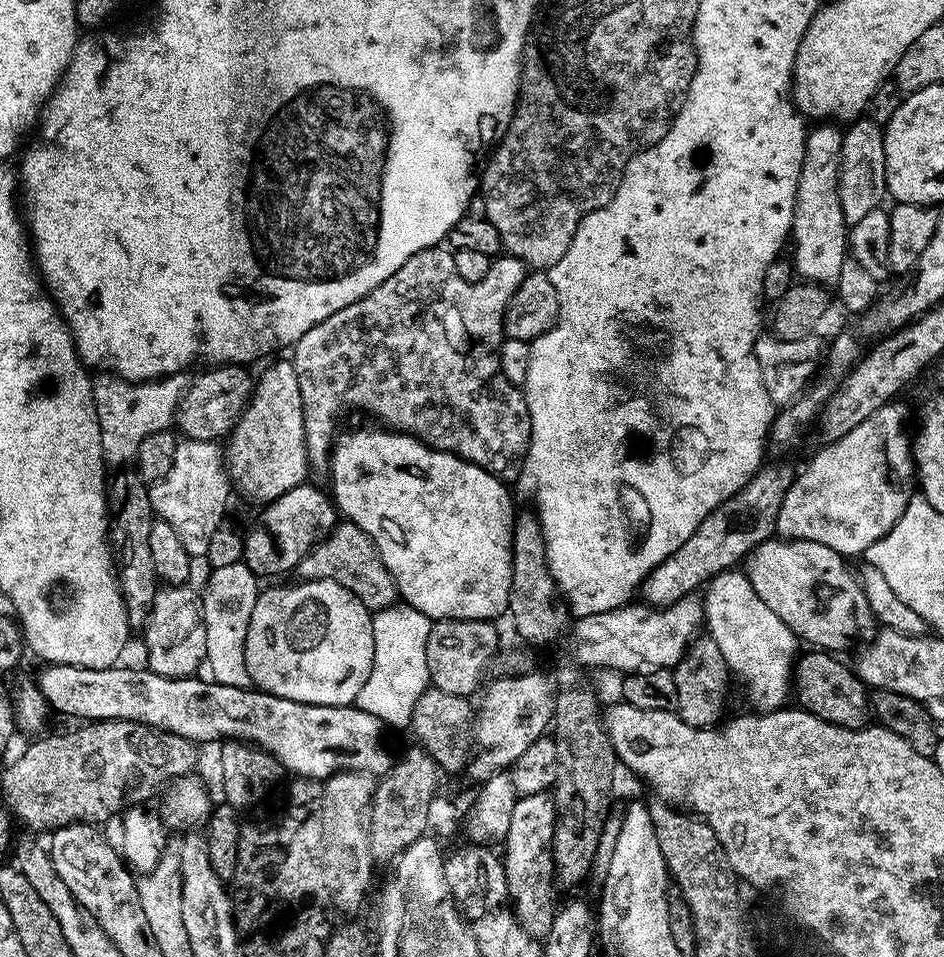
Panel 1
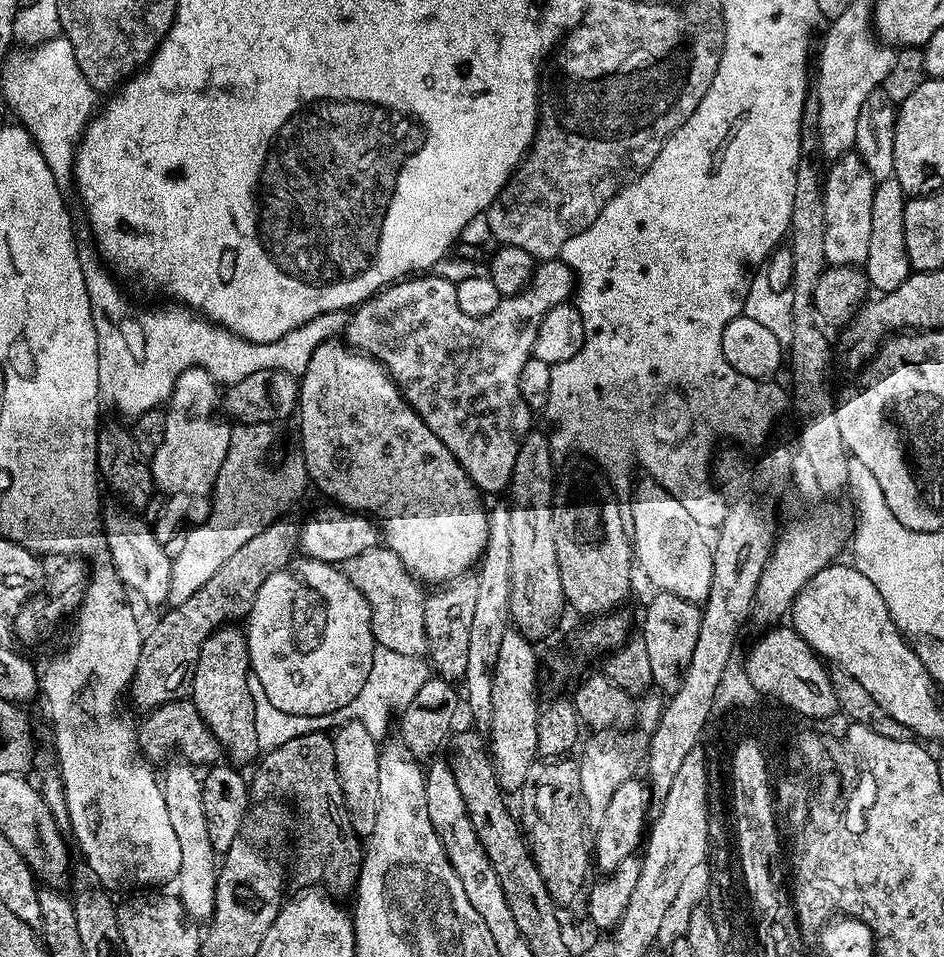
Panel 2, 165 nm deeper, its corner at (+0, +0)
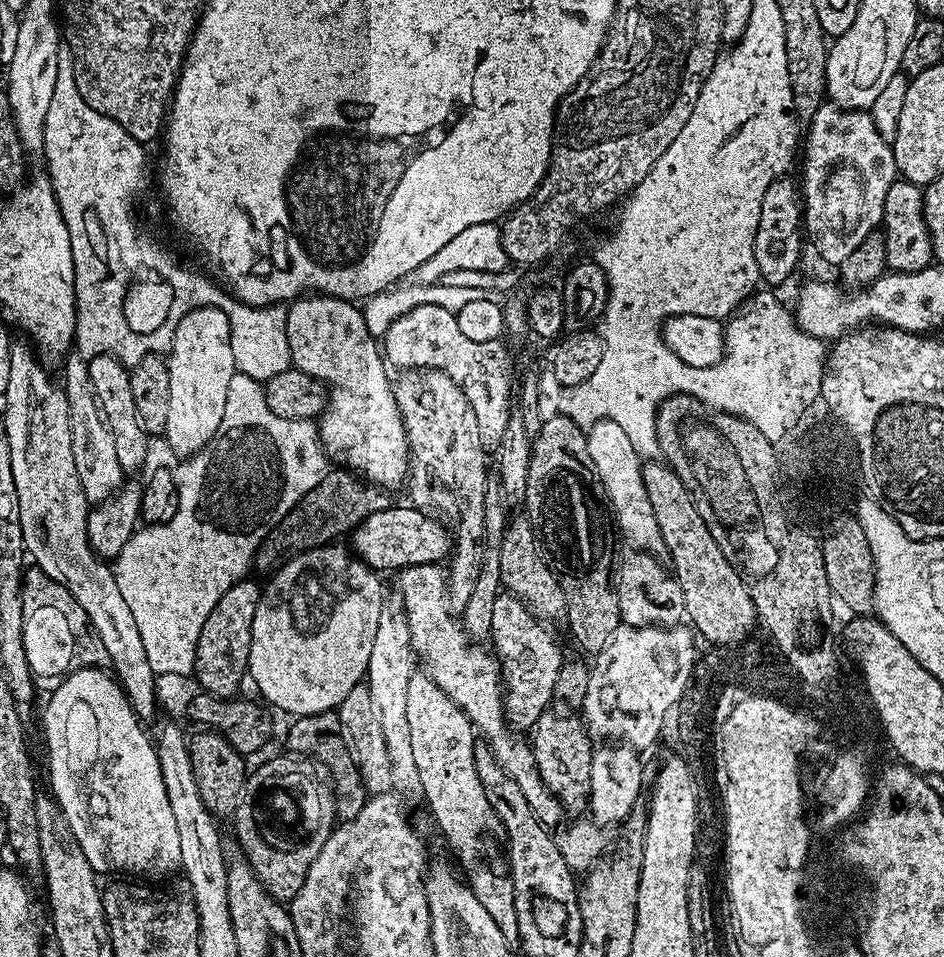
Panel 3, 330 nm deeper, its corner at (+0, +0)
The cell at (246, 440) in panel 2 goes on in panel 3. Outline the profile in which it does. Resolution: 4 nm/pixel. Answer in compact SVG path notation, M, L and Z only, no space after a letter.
M237 371L234 378L230 378L230 387L226 390L226 410L222 413L222 426L218 426L214 438L210 438L210 442L203 450L195 452L194 455L180 462L177 468L174 468L176 489L178 490L178 514L174 514L174 518L170 518L168 524L144 526L133 532L130 542L126 542L126 546L122 546L122 554L116 557L114 561L118 591L126 601L126 606L130 606L130 614L134 616L134 623L138 626L138 635L142 638L142 647L146 650L146 659L150 662L152 671L157 676L169 673L193 675L192 667L196 657L198 634L202 634L202 622L206 622L210 610L214 610L214 602L218 602L218 598L222 598L222 594L226 594L226 590L230 590L230 586L234 586L249 575L256 559L256 552L263 546L264 539L272 532L278 522L282 522L284 515L306 493L314 490L314 486L318 486L318 482L322 482L322 478L329 471L330 461L320 446L317 425L311 420L278 418L278 414L273 414L270 406L266 406L263 383Z

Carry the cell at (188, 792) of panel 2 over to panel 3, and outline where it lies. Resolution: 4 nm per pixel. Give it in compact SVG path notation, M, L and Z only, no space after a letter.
M13 343L10 350L10 382L6 382L6 390L2 394L2 427L6 430L6 442L10 446L10 470L14 470L14 490L18 494L18 514L22 522L24 547L35 567L54 578L54 582L66 586L66 590L70 590L74 602L78 602L83 619L92 623L92 628L112 663L111 671L128 698L128 705L137 716L147 718L158 712L155 690L157 675L146 659L146 650L142 647L142 638L138 635L134 616L130 614L130 606L126 606L126 601L118 591L115 571L93 552L88 541L90 505L86 494L82 494L82 482L78 482L78 469L74 467L68 399L58 387L57 381L55 384L48 377L47 370L40 365L41 357L34 351L33 345L23 343Z

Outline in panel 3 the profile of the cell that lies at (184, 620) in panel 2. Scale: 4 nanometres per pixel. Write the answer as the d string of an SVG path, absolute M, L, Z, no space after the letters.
M330 470L322 482L306 493L264 539L263 546L256 552L255 571L275 573L281 564L293 556L303 556L312 548L322 548L325 544L339 541L339 536L347 537L370 514L389 508L388 496L385 489L365 482L355 472Z

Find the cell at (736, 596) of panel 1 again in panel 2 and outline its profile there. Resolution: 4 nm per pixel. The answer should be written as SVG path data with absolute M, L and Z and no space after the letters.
M644 478L632 504L630 515L630 532L632 535L633 555L637 567L644 572L653 589L677 594L678 598L695 604L705 603L709 596L713 576L713 547L707 542L705 529L687 512L686 506L665 491L651 478Z

